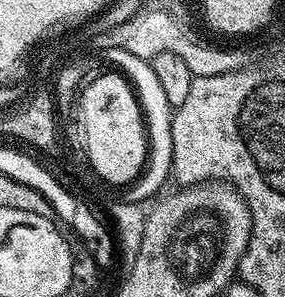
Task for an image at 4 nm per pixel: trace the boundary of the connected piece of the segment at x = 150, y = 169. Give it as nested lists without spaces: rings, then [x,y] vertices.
[[[107,48],[103,52],[103,59],[110,68],[116,69],[129,80],[138,103],[141,104],[141,113],[145,120],[147,132],[147,162],[140,175],[124,188],[124,202],[144,204],[144,199],[152,200],[158,194],[157,190],[165,183],[165,178],[170,178],[173,170],[173,142],[171,141],[171,125],[173,124],[174,108],[169,106],[167,96],[159,86],[155,77],[155,69],[151,69],[149,60],[140,59],[133,53],[124,51],[123,48]]]

